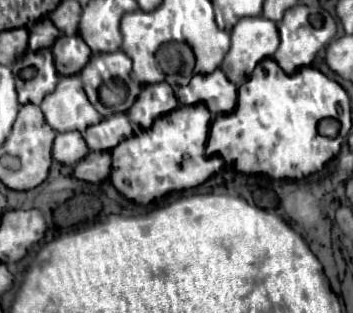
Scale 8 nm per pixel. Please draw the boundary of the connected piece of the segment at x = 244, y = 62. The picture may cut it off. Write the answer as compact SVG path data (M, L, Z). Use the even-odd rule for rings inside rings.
M263 16L243 18L231 30L231 48L221 64L221 70L235 86L241 86L251 76L257 62L271 58L277 46L279 32L275 22Z

